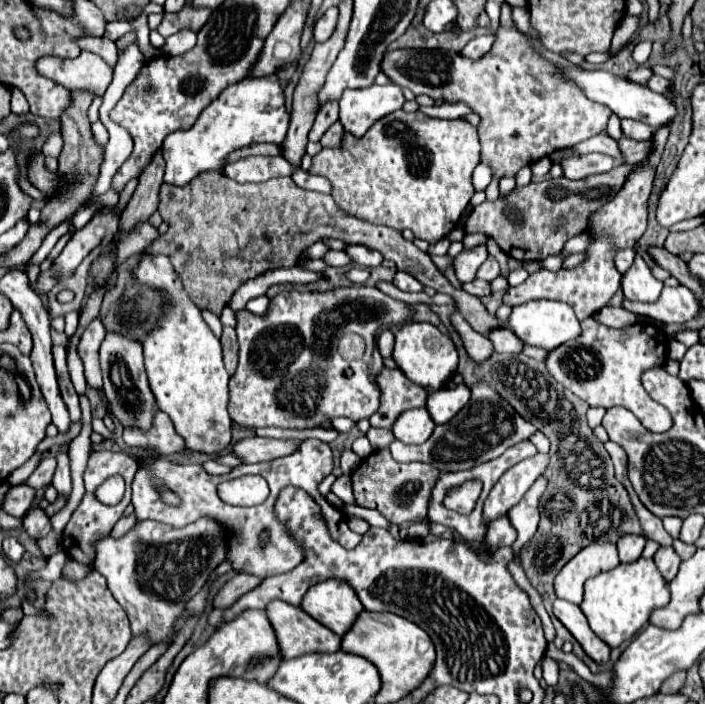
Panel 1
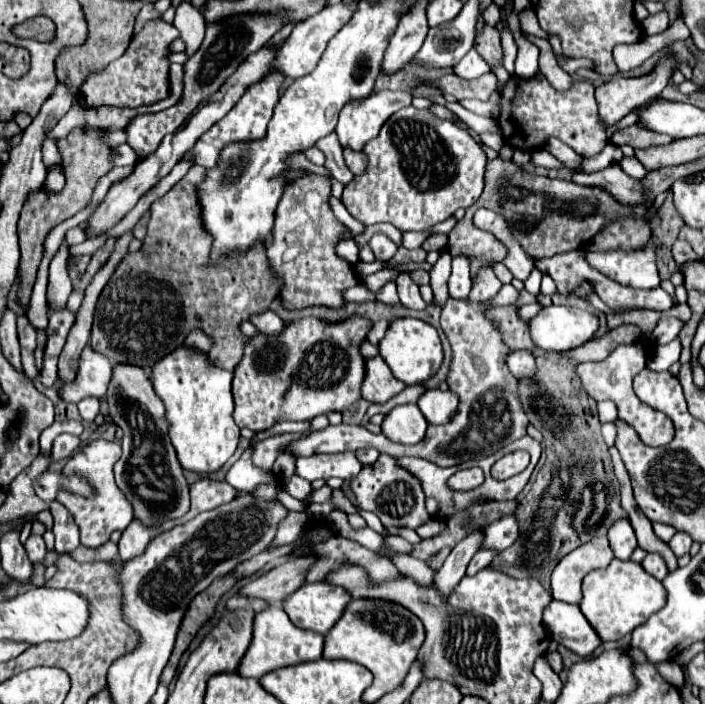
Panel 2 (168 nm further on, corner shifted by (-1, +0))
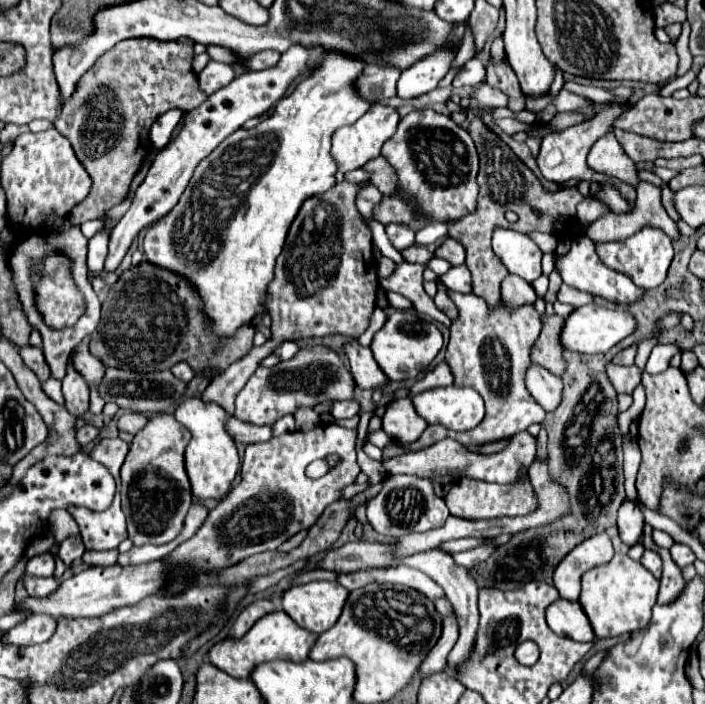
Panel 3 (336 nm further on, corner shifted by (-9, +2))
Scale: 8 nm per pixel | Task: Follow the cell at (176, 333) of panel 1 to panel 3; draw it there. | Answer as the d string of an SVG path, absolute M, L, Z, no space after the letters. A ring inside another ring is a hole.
M190 397L190 399L184 399L176 407L174 417L192 435L190 443L186 447L186 473L192 483L192 495L200 501L206 501L212 497L224 497L228 493L232 479L236 477L236 473L240 469L236 441L234 441L234 437L230 437L230 433L226 429L226 421L230 419L230 413L226 413L220 405L206 403L200 397Z

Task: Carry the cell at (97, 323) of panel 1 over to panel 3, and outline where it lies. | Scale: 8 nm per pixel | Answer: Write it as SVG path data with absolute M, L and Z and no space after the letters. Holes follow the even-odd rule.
M48 379L48 381L42 383L42 389L44 389L44 393L46 393L50 399L54 399L56 403L64 403L60 381L56 381L56 379Z

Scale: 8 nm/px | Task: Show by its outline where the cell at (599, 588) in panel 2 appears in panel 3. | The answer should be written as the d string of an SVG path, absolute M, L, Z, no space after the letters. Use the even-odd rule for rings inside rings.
M624 553L612 557L610 563L602 567L594 567L582 577L582 595L578 603L590 619L594 635L598 639L618 637L624 633L638 631L650 623L652 607L658 597L660 581L640 563L630 559Z

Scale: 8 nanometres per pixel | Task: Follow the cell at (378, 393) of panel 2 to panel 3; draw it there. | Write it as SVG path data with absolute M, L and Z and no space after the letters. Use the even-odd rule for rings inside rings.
M352 341L346 345L346 355L350 359L354 381L360 389L376 389L390 383L390 379L382 375L382 369L378 369L378 363L374 361L374 355L370 353L370 349Z

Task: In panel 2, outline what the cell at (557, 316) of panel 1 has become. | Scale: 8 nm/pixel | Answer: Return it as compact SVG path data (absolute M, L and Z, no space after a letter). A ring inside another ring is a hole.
M550 305L544 307L534 319L530 319L530 335L540 349L546 351L570 351L594 337L600 321L594 313L566 307Z

